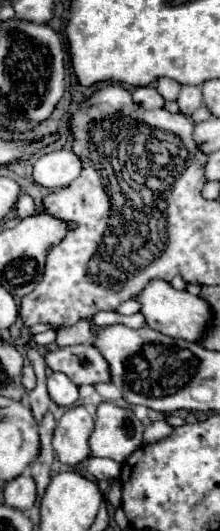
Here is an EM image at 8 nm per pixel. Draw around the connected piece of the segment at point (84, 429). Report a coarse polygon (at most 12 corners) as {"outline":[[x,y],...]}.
{"outline":[[84,406],[66,410],[54,428],[60,462],[80,464],[90,456],[94,418]]}

